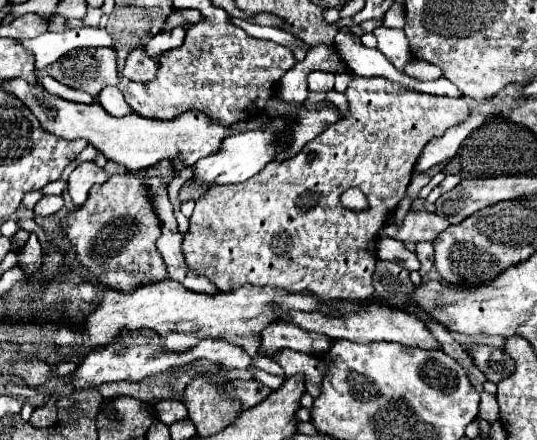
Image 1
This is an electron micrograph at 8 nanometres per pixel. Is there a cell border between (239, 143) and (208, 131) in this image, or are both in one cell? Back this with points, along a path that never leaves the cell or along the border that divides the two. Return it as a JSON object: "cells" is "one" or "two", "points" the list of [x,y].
{"cells":"two","points":[[194,166],[202,158],[217,154],[223,141],[229,138],[232,132],[244,133],[255,129],[264,129],[269,119]]}

